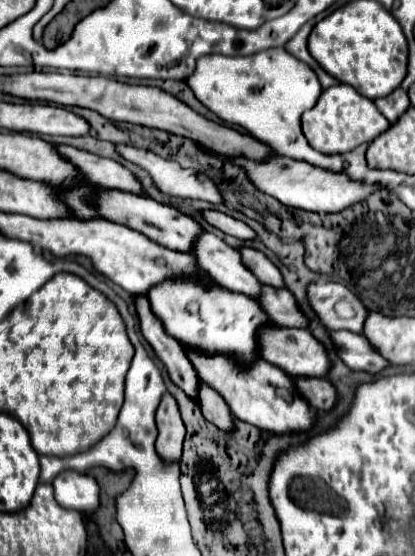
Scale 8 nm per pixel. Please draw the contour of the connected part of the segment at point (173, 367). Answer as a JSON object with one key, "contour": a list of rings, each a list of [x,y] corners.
{"contour":[[[146,296],[134,298],[136,300],[136,312],[140,318],[140,330],[142,336],[148,340],[148,344],[154,348],[156,356],[164,362],[168,368],[168,374],[176,386],[180,386],[190,398],[198,400],[198,374],[190,360],[186,358],[186,352],[180,348],[180,342],[164,330],[162,322],[152,314],[150,302]]]}

